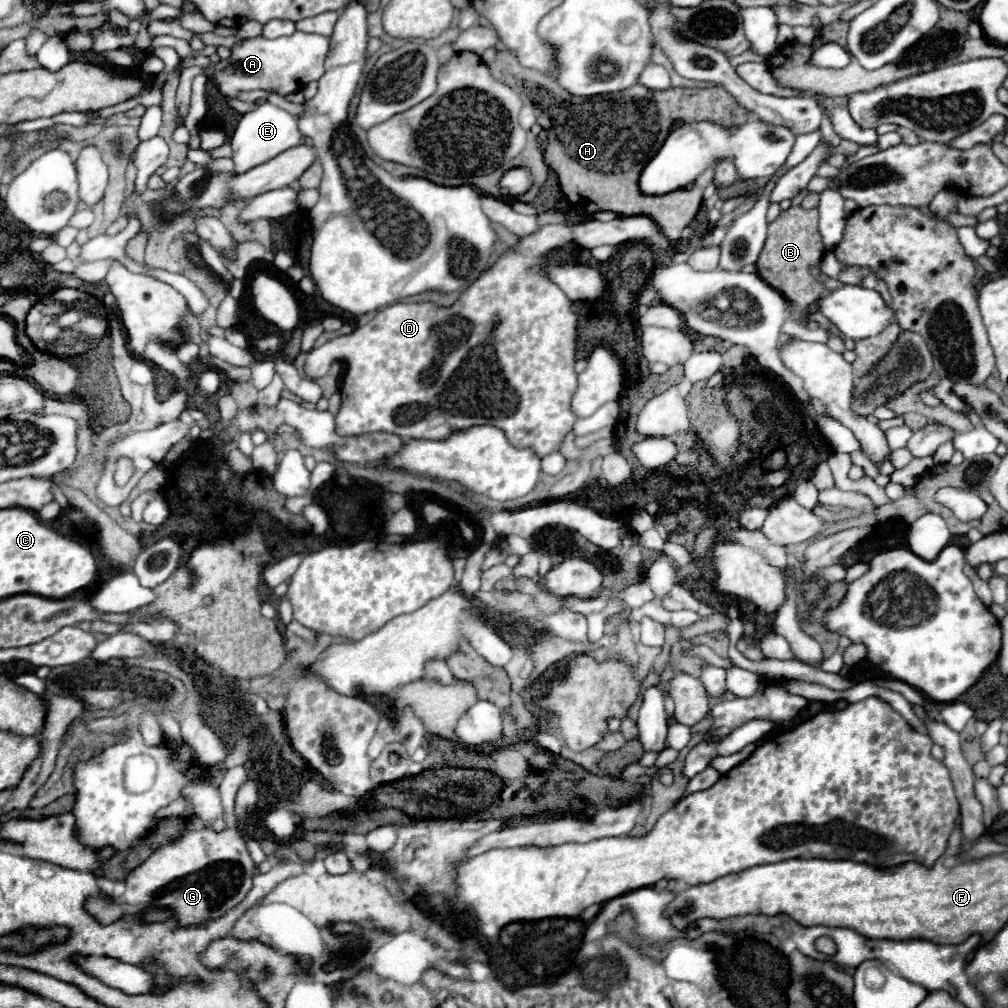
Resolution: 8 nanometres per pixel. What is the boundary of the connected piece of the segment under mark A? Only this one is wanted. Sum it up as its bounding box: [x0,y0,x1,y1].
[176,31,330,125]

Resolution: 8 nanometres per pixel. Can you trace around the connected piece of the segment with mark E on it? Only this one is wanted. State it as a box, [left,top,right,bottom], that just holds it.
[230,103,302,173]

